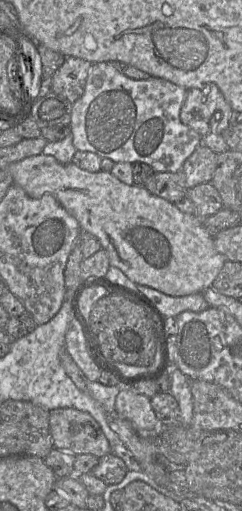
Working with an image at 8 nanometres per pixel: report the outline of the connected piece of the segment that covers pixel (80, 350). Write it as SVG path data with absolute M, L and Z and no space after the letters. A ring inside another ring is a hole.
M71 318L65 334L65 352L67 352L90 382L99 380L101 370L91 360L79 323Z

